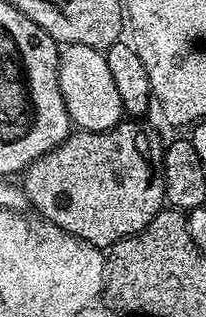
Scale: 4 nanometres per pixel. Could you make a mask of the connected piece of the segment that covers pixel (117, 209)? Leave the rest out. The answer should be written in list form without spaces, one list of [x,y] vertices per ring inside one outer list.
[[[123,119],[115,127],[111,127],[102,133],[87,133],[84,131],[70,132],[69,138],[63,143],[59,143],[59,147],[47,151],[47,155],[35,159],[24,169],[23,178],[25,177],[25,181],[23,180],[23,188],[30,206],[32,206],[34,210],[37,208],[38,211],[42,213],[38,214],[55,227],[59,227],[63,231],[67,231],[71,235],[75,235],[79,239],[91,243],[94,247],[102,251],[108,250],[116,241],[122,241],[124,237],[130,237],[139,231],[143,231],[143,227],[147,227],[147,223],[151,223],[151,219],[155,219],[157,212],[166,204],[165,180],[163,179],[165,145],[163,141],[157,138],[155,130],[148,129],[147,126],[141,124],[145,123],[134,123],[132,120]]]

